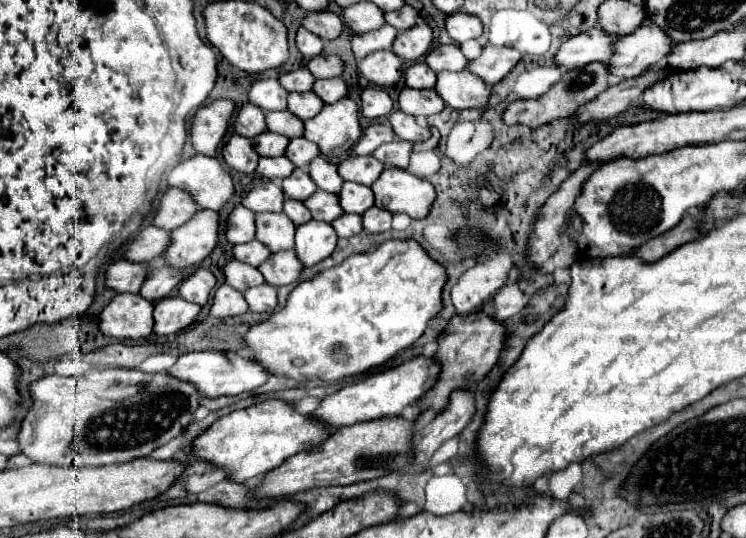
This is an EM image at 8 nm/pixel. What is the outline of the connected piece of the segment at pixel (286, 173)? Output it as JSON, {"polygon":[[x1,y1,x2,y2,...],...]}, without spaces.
{"polygon":[[262,157,256,167,256,173,260,173,262,177,266,177,270,181,276,181,276,179,290,177,294,169,296,169,294,163,290,163,290,159,286,159,286,157,274,157,274,159]]}

